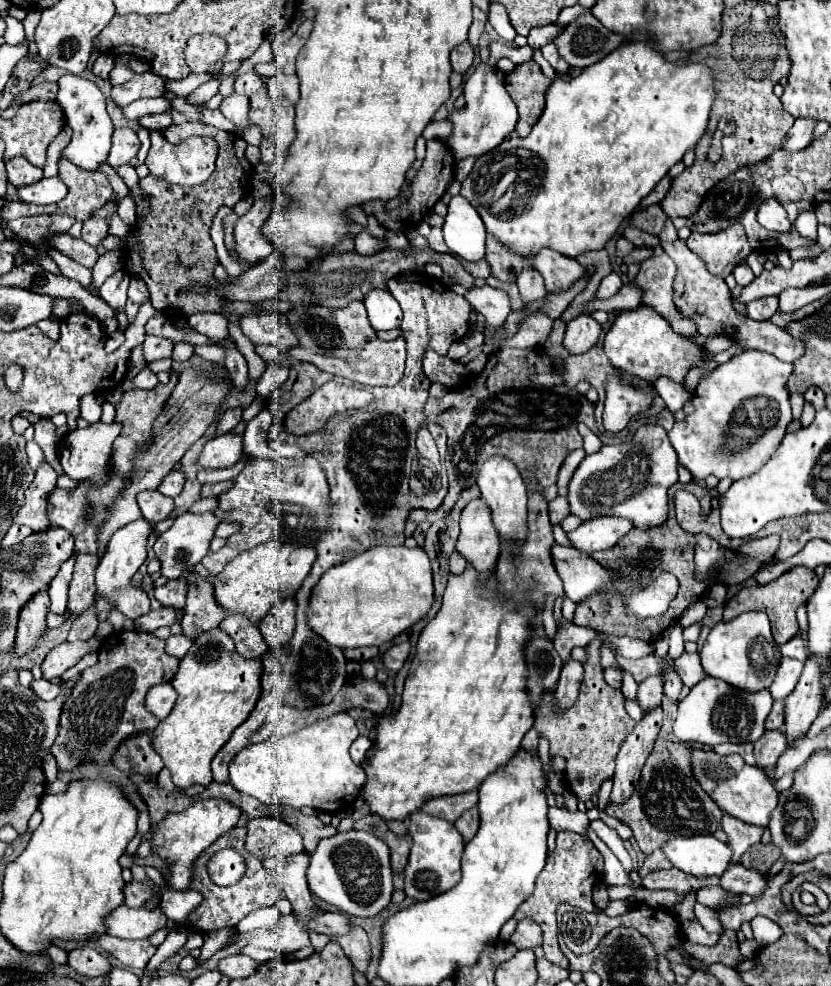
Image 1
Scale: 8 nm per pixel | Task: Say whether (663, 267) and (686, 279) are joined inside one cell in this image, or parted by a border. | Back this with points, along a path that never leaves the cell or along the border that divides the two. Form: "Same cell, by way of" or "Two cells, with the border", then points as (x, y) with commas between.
Two cells, with the border (666, 252), (675, 262), (677, 268), (677, 274), (672, 286), (674, 304), (684, 316), (687, 316), (695, 323), (700, 335)

